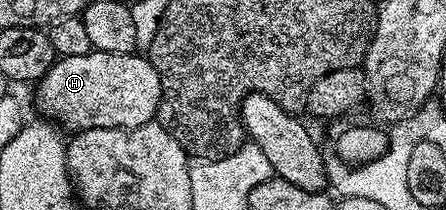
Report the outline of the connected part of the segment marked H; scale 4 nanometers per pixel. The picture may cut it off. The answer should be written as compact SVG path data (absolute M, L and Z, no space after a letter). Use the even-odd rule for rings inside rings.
M91 49L84 57L58 57L37 80L34 103L43 120L70 133L88 129L129 129L151 122L162 100L160 77L142 53L121 55Z

